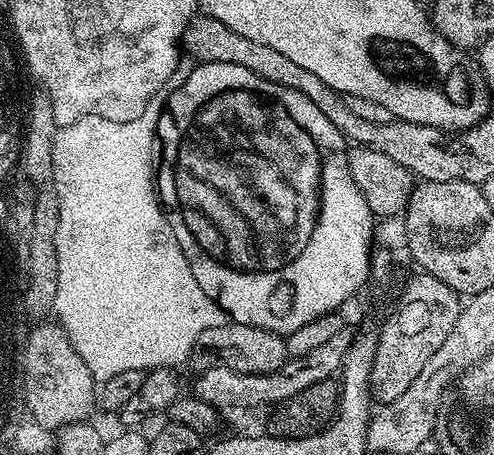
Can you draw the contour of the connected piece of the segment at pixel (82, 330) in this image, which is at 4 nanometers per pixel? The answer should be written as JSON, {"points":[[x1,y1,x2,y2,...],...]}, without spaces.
{"points":[[158,94,155,98,151,98,151,102,147,102,147,110,143,110,143,114,139,114,137,120,131,122,111,122,107,118,99,118,98,116,88,116,87,118,79,118,79,122,74,124,66,124,62,127,61,133,57,137,57,146,53,152,53,181,57,187,59,198,59,226,58,237,55,239,55,245,61,244,61,260,58,262,59,286,58,294,55,296,55,302,52,311,57,314,55,316,56,323,60,324,61,329,67,334,67,338,71,342,71,346,75,346,75,350,79,350,79,358,83,358,83,362,87,362,87,370,91,370,93,379,100,382,107,378,115,378,115,374,123,374,127,370,146,371,154,368,167,368,170,366,178,366,186,359,192,357,193,347,199,338,199,334,203,334,203,330,211,330,211,326,223,326,227,322,225,311,217,305,211,298,207,298,207,294,203,294,203,289,199,287,199,282,195,282,195,274,191,274,191,266,187,262,187,258,183,254,183,250,179,246,179,242,175,238,175,234,171,230,169,220,165,217,165,209,161,207,160,199,157,195,155,187,155,137,157,135,157,120,161,116,161,110,165,107,166,97]]}

